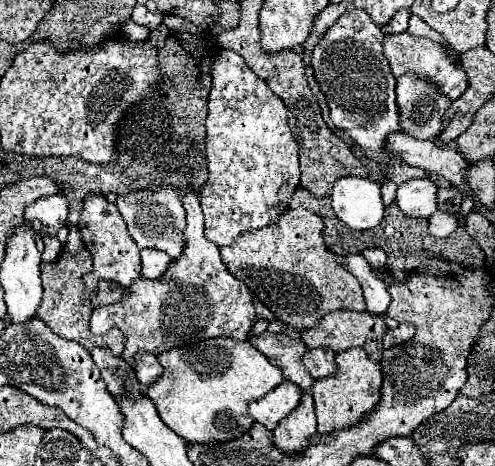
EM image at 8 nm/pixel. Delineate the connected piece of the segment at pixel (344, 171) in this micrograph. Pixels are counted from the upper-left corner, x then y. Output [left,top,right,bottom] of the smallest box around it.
[231,15,369,193]

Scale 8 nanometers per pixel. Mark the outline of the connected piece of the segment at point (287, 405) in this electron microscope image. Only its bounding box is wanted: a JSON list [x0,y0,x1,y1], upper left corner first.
[249,381,305,429]

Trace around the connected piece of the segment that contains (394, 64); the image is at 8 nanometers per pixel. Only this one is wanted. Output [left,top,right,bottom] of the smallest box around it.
[383,31,469,101]

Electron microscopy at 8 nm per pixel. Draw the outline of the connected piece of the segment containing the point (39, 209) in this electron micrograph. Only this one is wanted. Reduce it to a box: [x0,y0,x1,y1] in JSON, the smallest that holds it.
[24,195,69,233]

